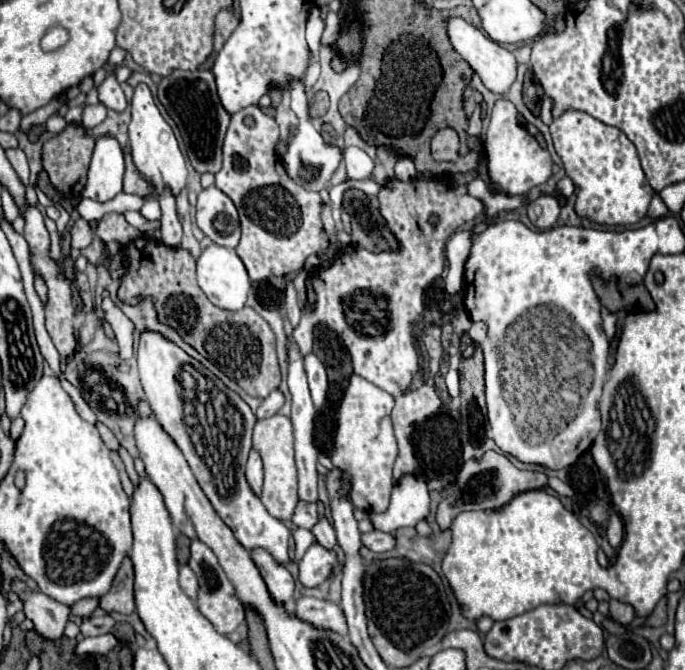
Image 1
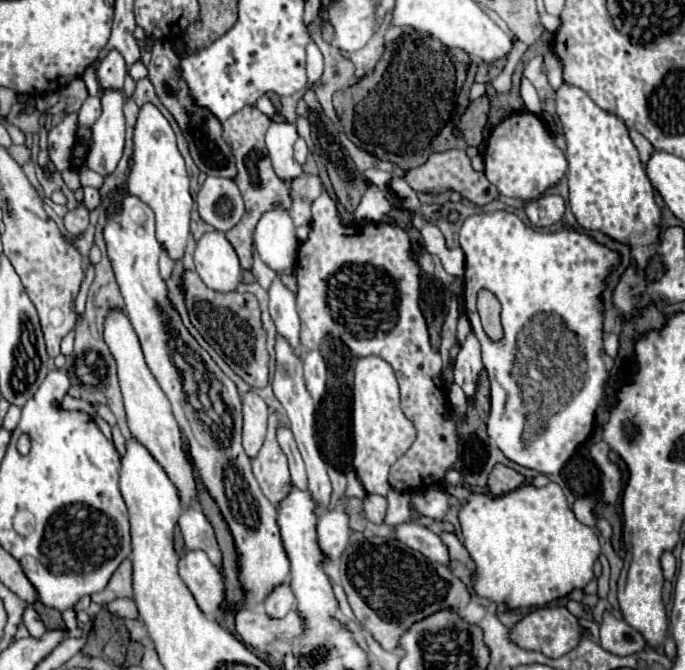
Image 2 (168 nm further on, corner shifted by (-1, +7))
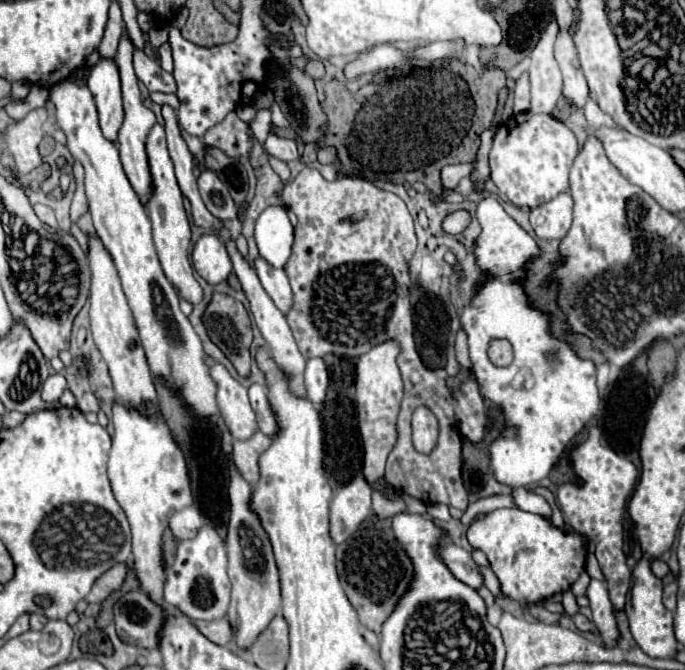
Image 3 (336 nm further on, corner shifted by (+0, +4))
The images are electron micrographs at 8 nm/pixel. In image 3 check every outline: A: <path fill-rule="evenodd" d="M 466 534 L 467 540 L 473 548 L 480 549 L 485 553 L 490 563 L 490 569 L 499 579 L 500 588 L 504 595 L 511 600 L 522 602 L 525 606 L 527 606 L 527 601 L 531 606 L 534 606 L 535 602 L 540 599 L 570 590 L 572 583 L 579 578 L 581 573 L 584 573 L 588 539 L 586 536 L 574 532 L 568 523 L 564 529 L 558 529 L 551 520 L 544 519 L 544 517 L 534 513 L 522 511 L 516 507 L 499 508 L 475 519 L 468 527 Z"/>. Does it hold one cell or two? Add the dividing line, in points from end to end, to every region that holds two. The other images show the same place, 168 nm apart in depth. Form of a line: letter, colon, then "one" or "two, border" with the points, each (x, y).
A: one

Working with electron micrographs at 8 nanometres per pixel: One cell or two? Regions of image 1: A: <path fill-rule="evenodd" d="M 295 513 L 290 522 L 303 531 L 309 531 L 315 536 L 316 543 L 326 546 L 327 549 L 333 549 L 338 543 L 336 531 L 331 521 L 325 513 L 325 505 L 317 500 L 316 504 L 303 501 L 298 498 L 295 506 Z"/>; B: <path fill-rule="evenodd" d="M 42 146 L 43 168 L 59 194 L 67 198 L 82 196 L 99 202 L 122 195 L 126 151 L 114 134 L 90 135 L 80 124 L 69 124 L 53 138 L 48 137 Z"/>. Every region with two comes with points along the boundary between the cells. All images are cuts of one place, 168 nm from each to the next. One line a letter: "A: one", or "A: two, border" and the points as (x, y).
A: two, border (316, 504), (317, 516), (309, 531)
B: two, border (94, 135), (94, 147), (89, 161), (86, 183), (80, 192), (81, 195)

